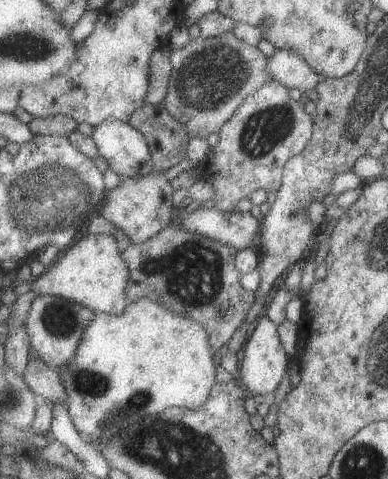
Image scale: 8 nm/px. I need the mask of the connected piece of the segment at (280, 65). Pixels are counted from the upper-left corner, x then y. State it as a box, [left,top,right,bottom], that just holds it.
[266,49,324,93]

